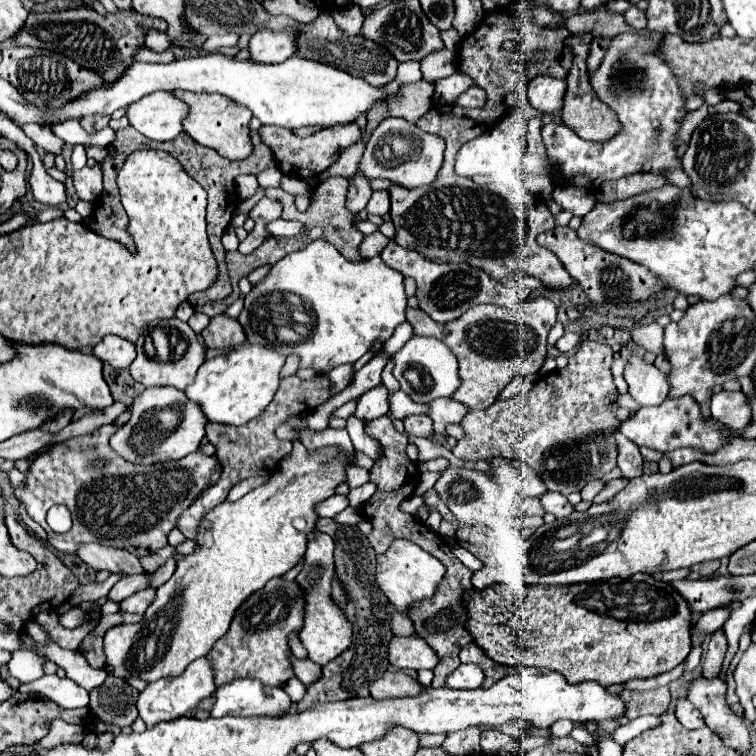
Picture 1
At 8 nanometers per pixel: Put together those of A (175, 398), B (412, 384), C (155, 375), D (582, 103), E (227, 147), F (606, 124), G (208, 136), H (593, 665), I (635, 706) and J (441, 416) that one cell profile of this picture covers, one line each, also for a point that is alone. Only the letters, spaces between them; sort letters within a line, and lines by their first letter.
A
B
C
D F
E G
H
I
J

